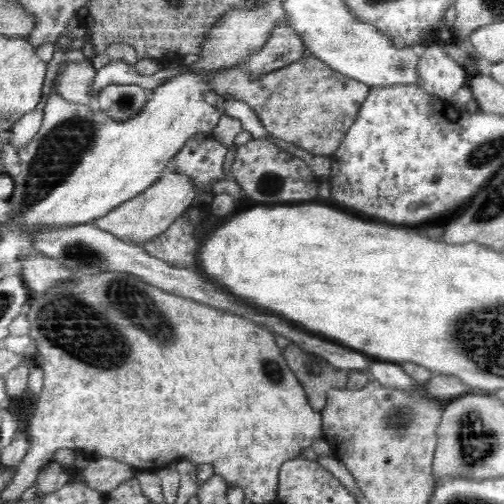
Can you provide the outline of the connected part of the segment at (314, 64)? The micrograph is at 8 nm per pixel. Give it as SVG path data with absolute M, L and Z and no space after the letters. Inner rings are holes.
M314 56L262 77L254 77L238 67L211 70L205 74L209 88L224 100L240 100L250 105L269 135L296 144L318 156L338 150L348 130L356 121L369 86L328 67Z

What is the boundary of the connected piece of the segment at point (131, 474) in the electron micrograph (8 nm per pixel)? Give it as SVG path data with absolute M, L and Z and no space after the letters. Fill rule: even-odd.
M74 453L73 467L84 468L84 484L102 495L110 495L124 482L135 478L136 469L113 458L97 457L88 462L80 454Z

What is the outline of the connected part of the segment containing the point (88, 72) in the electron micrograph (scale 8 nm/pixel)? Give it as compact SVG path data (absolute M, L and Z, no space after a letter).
M85 59L80 60L80 62L70 62L70 64L63 69L62 74L56 76L54 83L56 83L56 89L58 89L59 95L62 96L64 100L92 106L95 104L96 98L91 96L91 88L89 88L89 86L92 84L91 81L94 74L96 74L96 69L91 60Z

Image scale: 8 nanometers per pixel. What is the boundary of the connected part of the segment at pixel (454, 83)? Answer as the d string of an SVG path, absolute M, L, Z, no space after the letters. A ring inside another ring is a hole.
M441 42L425 47L420 52L418 75L422 88L442 101L449 101L453 94L470 82L466 68L452 61Z

